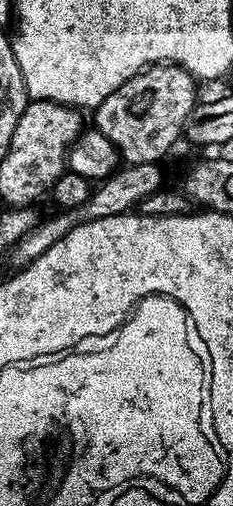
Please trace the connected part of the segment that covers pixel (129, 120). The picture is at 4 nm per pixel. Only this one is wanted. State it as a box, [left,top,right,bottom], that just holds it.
[95,65,198,165]

